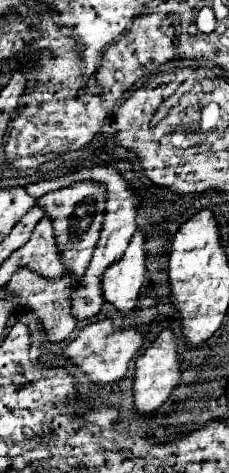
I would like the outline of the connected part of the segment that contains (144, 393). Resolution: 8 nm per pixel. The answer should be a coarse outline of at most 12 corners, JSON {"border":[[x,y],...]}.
{"border":[[175,335],[135,361],[133,407],[149,415],[179,385]]}

